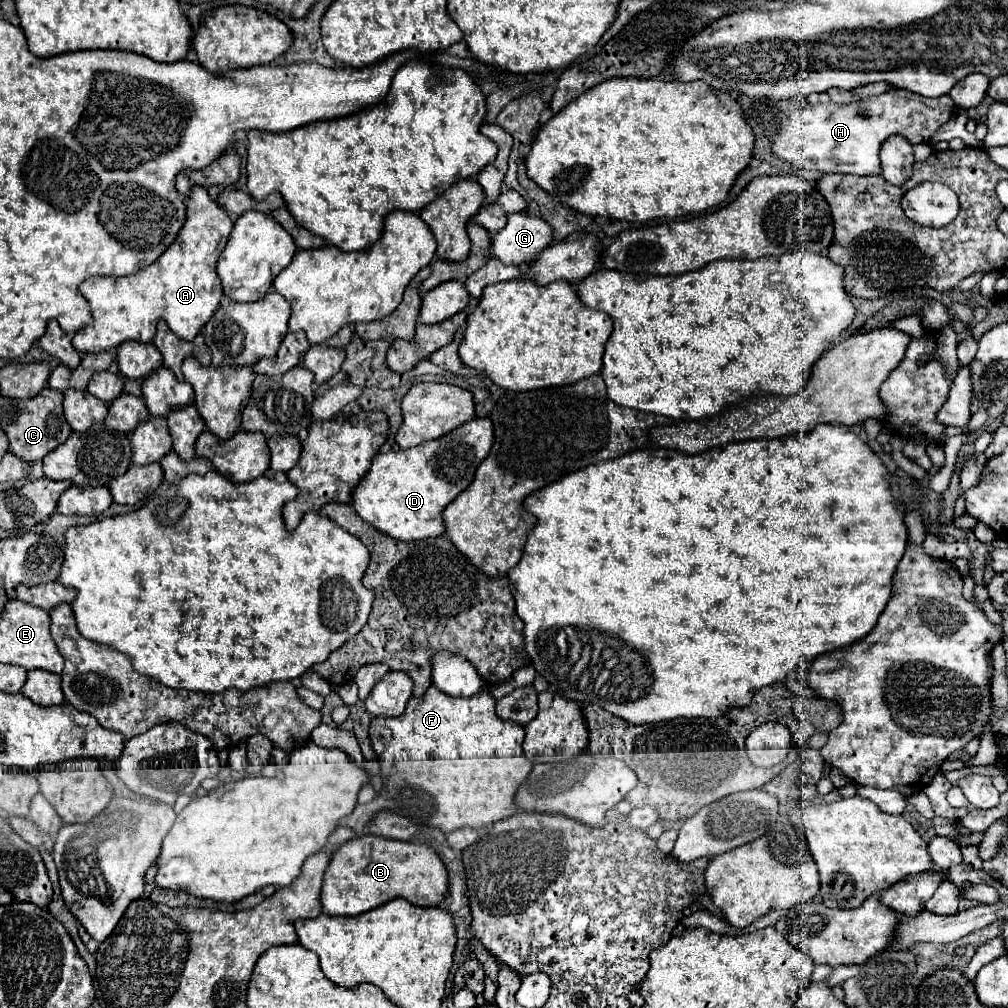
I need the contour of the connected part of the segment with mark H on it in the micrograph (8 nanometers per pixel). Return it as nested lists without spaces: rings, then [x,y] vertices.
[[[899,88],[855,104],[805,104],[791,114],[773,142],[773,152],[785,162],[805,170],[877,176],[881,172],[879,148],[889,136],[903,136],[911,144],[925,144],[953,114],[955,104],[947,94],[923,98]]]

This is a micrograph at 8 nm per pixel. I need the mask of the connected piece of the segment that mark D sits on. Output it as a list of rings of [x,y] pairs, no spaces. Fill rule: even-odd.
[[[473,418],[439,440],[429,440],[409,450],[381,452],[373,458],[367,476],[353,490],[353,508],[365,522],[395,540],[409,542],[441,536],[445,534],[443,510],[473,482],[473,474],[487,458],[491,444],[491,420]]]

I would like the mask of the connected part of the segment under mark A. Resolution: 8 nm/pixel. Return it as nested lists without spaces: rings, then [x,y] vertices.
[[[201,186],[193,188],[185,204],[187,222],[181,228],[175,244],[171,244],[159,260],[131,276],[91,276],[81,282],[79,290],[87,298],[95,322],[71,338],[77,352],[103,352],[117,348],[127,340],[147,344],[155,338],[159,320],[165,320],[179,338],[193,340],[215,314],[223,296],[215,266],[231,236],[233,220],[215,200],[209,198],[207,190]]]

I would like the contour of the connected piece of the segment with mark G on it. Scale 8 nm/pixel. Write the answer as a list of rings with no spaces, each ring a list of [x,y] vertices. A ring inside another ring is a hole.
[[[517,212],[507,216],[507,226],[493,236],[493,256],[503,264],[531,264],[553,242],[553,228],[537,216]]]

